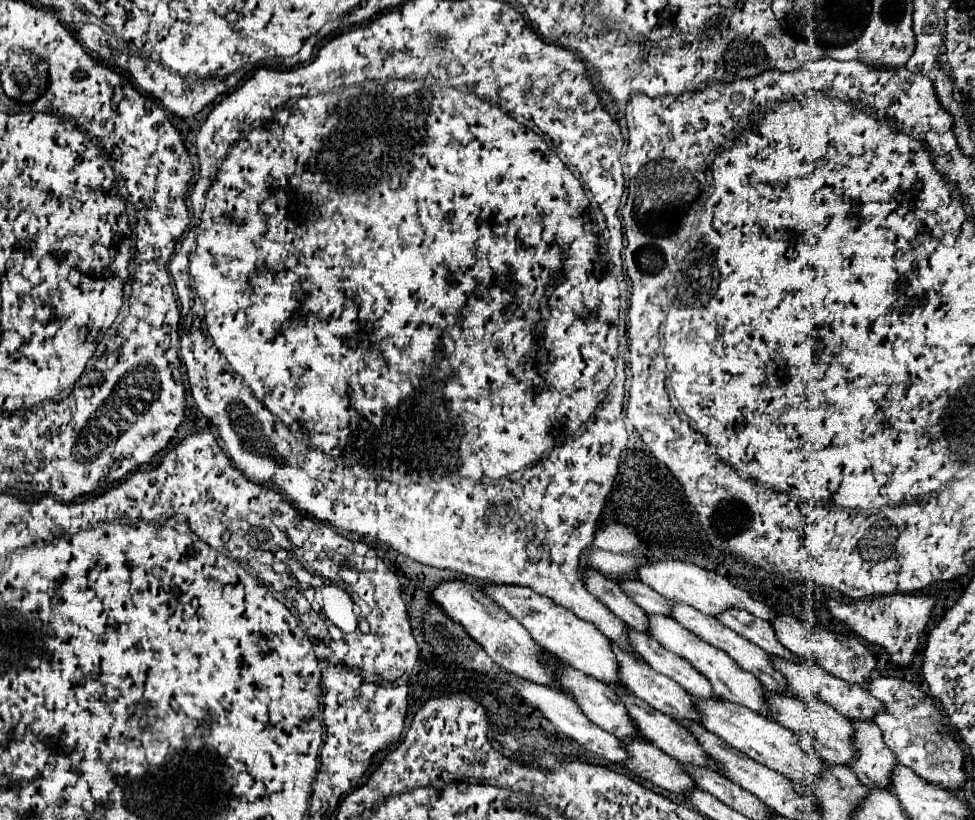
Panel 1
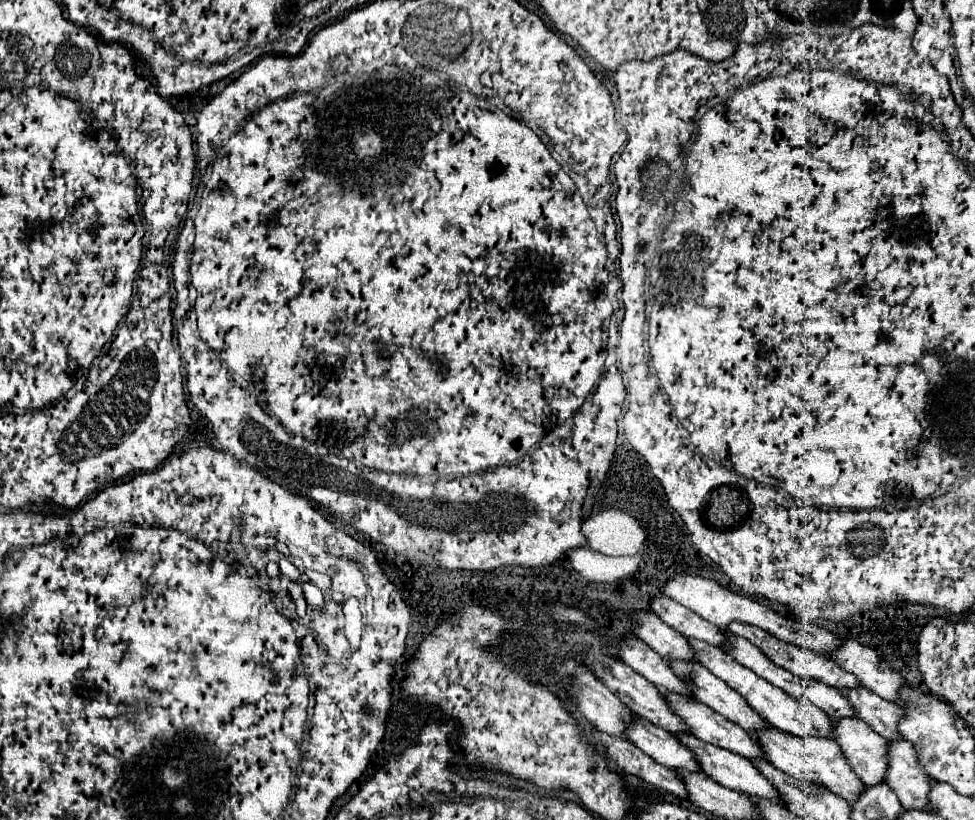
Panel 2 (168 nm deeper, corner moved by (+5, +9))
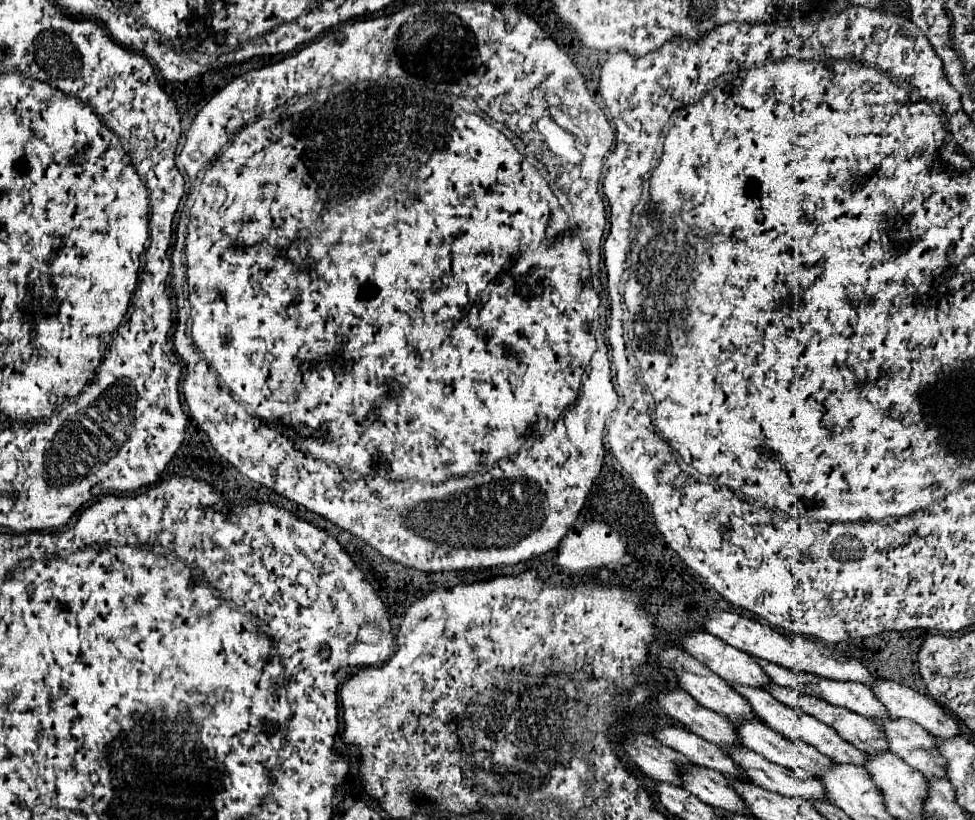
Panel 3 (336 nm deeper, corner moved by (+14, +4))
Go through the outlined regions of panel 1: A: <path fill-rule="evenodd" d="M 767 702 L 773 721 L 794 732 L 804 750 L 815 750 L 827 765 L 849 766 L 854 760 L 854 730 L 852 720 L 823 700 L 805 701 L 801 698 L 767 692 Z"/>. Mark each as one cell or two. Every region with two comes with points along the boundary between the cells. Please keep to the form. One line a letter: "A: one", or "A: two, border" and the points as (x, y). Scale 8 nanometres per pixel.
A: one

